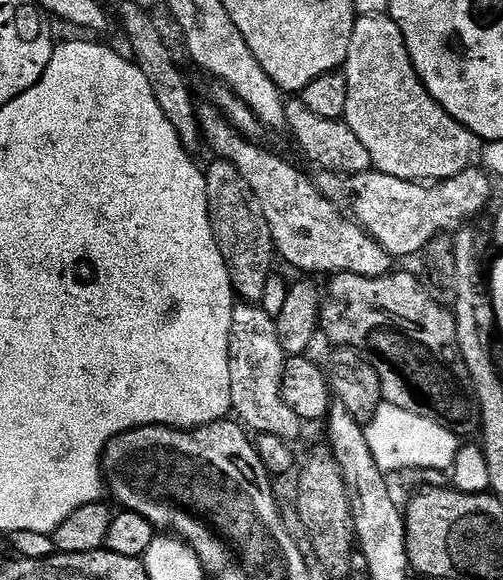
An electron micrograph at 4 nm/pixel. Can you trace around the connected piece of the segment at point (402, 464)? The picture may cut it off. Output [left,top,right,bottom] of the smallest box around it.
[365,403,460,475]

